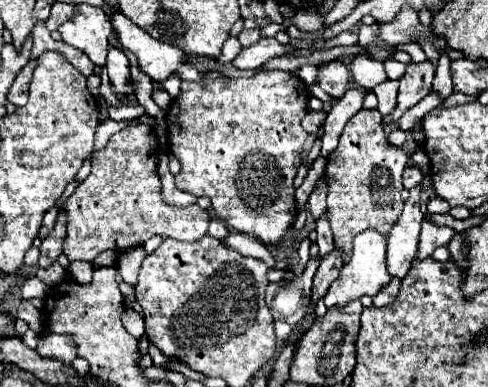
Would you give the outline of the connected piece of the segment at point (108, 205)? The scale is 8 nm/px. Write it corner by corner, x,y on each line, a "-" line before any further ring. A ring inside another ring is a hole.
136,124
136,126
126,126
124,130
116,132
106,148
94,152
92,156
92,172
88,174
86,180
82,180
76,188
76,192
68,198
66,202
66,214
68,214
68,234
64,240
64,254
68,256
70,262
74,260
86,260
92,262
100,252
112,248
116,252
134,248
144,244
150,236
170,236
176,240
198,240
202,234
208,230
210,216
206,210
202,210
198,204
184,206
184,208
172,208
166,206
164,200
160,198
160,180
156,176
156,164
158,164
158,154
160,154
160,144
156,138
156,132
152,126
146,124

